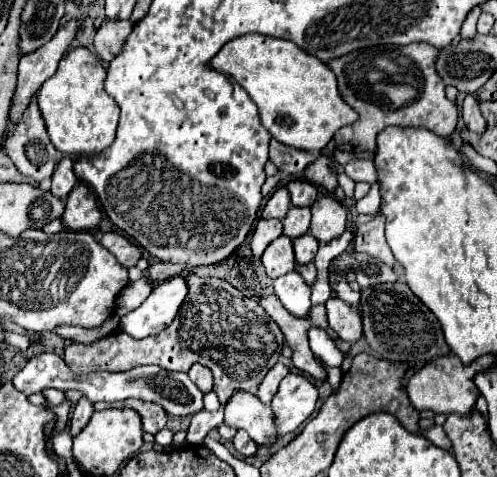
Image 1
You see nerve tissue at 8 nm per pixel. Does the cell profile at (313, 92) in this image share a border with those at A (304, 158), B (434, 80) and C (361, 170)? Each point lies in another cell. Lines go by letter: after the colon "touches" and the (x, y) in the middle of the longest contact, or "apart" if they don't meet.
A: touches (293, 146)
B: touches (344, 101)
C: apart

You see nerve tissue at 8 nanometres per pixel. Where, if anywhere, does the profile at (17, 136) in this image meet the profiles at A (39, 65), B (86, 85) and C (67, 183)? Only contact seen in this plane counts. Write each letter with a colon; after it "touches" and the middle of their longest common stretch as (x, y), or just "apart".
A: touches (24, 109)
B: touches (45, 126)
C: touches (55, 168)

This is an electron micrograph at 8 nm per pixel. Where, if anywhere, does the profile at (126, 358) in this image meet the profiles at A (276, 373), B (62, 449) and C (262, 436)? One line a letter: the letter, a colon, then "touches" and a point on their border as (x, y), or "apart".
A: touches (264, 377)
B: apart
C: touches (237, 390)

